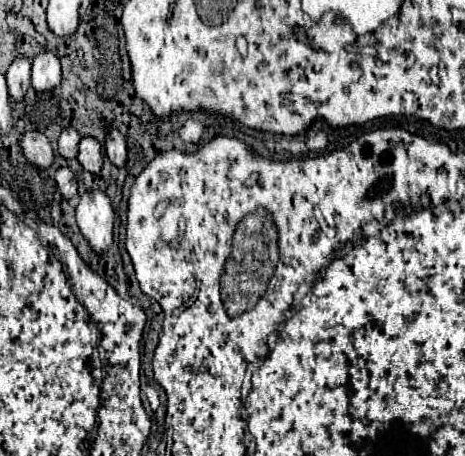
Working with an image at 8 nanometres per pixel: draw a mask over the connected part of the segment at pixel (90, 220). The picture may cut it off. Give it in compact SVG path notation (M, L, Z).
M93 189L81 195L77 205L77 225L97 255L103 255L113 243L113 219L115 213L111 201L103 191Z

